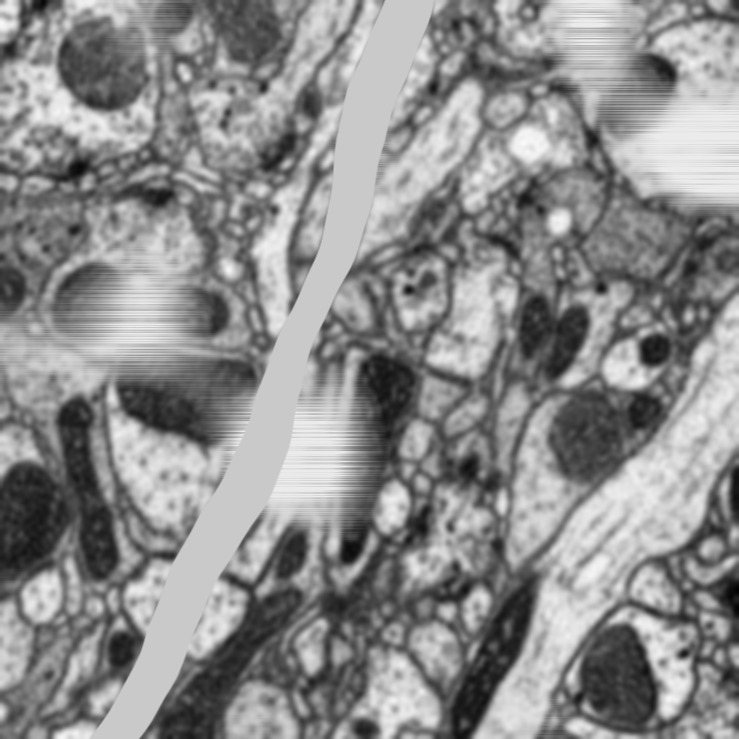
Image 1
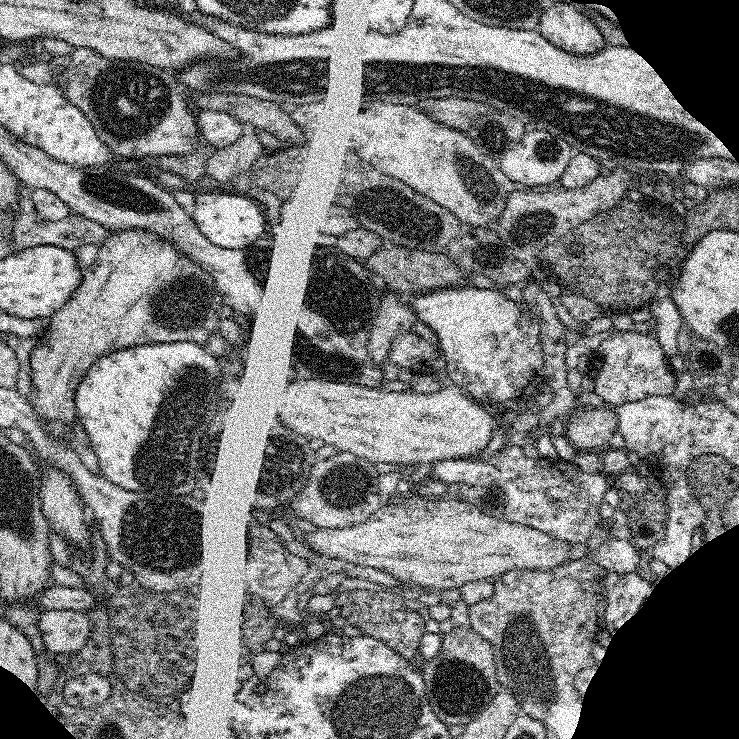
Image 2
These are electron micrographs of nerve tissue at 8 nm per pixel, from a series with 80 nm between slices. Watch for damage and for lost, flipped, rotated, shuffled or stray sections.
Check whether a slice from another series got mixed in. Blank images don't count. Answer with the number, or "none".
none

